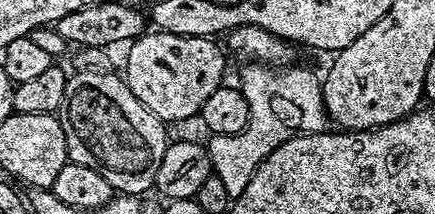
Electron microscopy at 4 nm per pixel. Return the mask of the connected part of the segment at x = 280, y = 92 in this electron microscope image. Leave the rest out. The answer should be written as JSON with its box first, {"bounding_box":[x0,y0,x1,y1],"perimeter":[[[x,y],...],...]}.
{"bounding_box":[206,63,328,198],"perimeter":[[[267,63],[244,64],[241,88],[249,103],[249,123],[237,135],[214,135],[206,142],[214,176],[225,183],[231,198],[240,197],[259,164],[281,143],[301,133],[321,133],[328,128],[320,78],[307,69],[272,67]]]}

